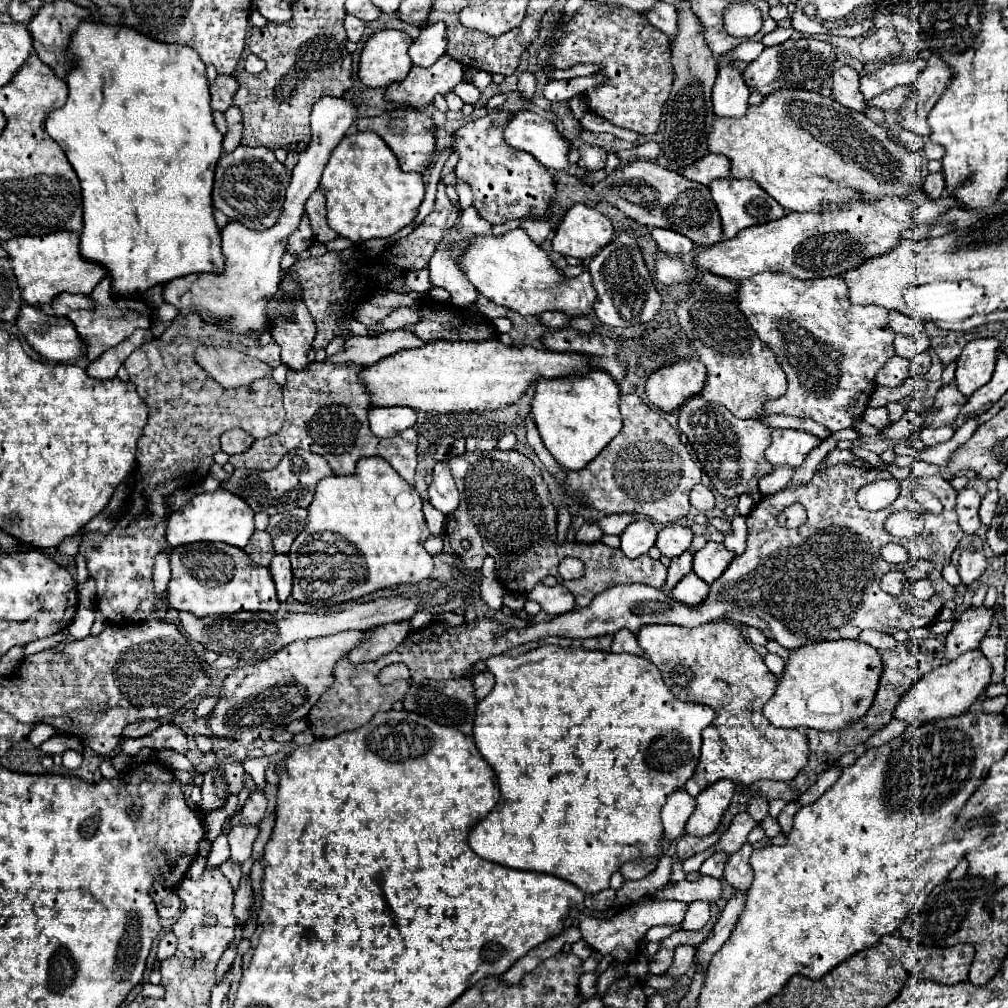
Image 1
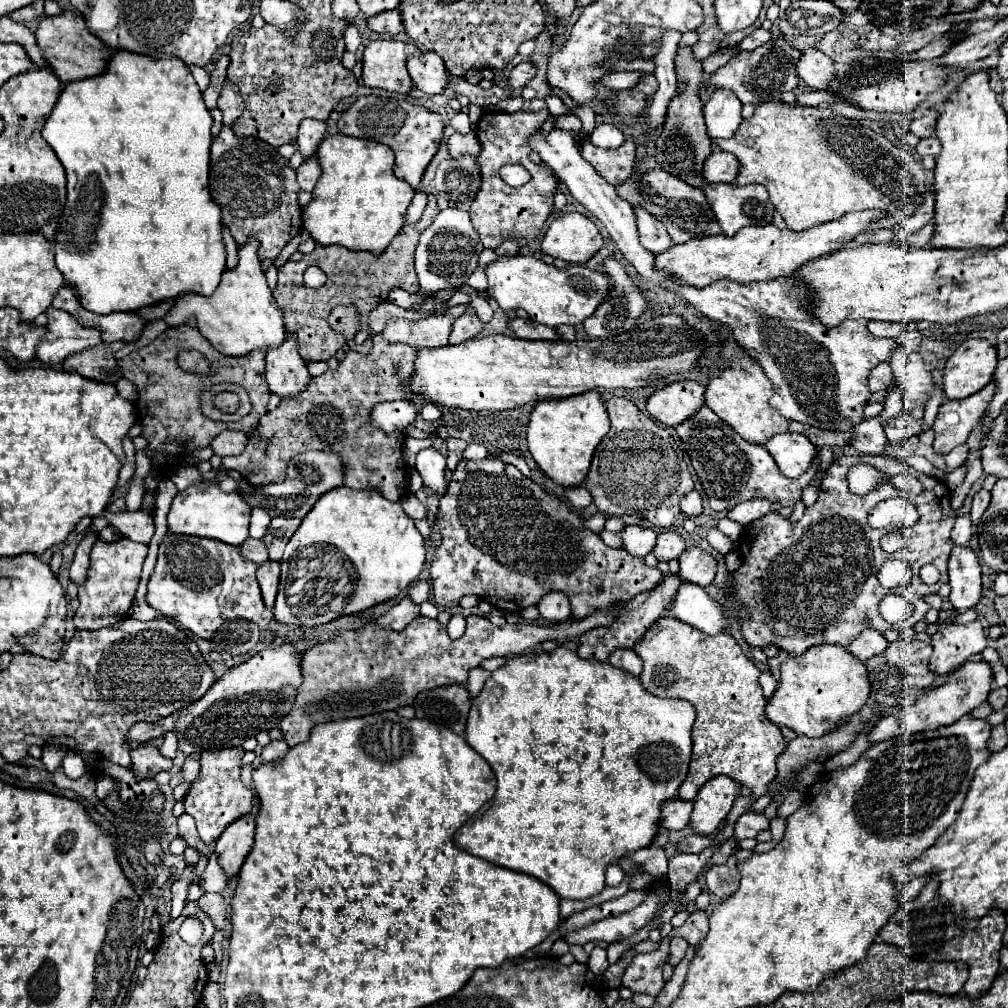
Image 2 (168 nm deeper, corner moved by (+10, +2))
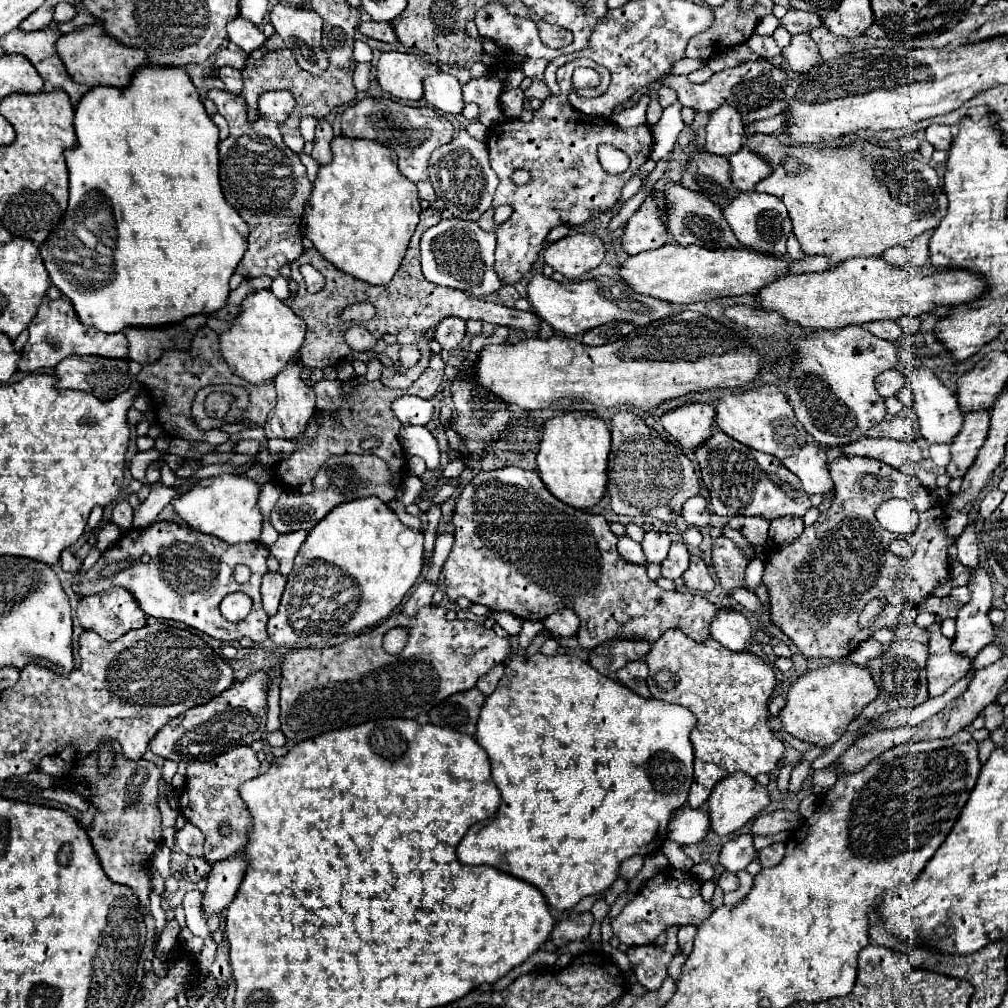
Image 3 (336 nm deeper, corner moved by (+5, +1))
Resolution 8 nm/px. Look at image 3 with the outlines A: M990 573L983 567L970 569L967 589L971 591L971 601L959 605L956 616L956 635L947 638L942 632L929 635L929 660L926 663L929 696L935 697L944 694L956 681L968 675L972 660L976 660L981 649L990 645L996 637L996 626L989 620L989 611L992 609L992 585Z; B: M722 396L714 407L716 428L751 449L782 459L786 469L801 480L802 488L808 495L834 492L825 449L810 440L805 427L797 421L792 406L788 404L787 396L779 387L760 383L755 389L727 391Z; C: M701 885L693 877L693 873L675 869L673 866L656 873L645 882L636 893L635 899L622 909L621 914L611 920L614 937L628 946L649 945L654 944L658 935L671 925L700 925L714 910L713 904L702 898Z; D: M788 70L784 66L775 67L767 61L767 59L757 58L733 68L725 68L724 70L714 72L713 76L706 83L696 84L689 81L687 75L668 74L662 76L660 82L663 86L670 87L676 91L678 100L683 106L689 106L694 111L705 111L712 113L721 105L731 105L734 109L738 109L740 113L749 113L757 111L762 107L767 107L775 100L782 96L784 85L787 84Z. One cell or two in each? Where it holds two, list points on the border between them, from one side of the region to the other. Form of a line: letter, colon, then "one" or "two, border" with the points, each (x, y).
A: two, border (952, 638), (952, 649), (966, 655), (971, 660)
B: two, border (810, 440), (794, 454), (786, 456), (782, 460)
C: one
D: one

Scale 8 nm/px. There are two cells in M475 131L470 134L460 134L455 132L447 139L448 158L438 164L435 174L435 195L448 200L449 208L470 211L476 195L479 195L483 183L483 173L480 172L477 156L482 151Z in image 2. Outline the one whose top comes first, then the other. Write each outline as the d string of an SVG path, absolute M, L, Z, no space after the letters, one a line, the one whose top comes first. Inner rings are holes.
M470 131L470 134L460 134L455 132L447 139L447 149L449 156L457 158L462 154L472 154L478 156L482 151L481 144L479 143L475 131Z
M448 156L438 164L435 176L435 195L446 198L449 208L470 211L483 183L477 156Z

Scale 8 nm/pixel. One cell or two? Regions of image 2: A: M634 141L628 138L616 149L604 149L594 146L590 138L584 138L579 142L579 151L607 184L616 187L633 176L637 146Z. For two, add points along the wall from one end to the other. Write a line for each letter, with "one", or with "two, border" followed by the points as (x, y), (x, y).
A: one

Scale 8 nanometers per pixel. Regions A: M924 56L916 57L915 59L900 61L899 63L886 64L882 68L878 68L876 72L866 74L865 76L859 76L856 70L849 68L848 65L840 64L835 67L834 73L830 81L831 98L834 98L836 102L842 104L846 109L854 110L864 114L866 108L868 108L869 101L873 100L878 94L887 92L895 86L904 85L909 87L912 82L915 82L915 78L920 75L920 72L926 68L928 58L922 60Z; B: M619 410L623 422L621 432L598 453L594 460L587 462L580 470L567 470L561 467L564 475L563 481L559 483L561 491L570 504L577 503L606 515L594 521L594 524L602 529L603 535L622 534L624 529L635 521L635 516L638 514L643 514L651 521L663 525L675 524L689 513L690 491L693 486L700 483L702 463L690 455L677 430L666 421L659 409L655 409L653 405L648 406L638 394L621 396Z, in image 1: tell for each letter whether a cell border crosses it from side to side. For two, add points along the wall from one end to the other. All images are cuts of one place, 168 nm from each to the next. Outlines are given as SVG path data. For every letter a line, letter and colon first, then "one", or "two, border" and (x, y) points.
A: two, border (861, 76), (858, 79), (858, 86), (867, 103)
B: two, border (606, 515), (616, 512), (630, 512), (635, 515)

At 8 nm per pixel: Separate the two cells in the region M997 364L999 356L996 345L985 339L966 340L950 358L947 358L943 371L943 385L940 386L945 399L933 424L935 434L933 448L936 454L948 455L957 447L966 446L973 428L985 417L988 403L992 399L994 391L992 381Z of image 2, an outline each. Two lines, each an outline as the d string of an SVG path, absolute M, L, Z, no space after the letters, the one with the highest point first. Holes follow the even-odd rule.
M970 339L947 358L941 389L949 400L962 400L993 381L999 356L995 343Z
M991 382L976 394L962 400L945 397L933 424L933 448L936 454L948 455L957 447L966 446L976 423L985 417L993 391L994 385Z

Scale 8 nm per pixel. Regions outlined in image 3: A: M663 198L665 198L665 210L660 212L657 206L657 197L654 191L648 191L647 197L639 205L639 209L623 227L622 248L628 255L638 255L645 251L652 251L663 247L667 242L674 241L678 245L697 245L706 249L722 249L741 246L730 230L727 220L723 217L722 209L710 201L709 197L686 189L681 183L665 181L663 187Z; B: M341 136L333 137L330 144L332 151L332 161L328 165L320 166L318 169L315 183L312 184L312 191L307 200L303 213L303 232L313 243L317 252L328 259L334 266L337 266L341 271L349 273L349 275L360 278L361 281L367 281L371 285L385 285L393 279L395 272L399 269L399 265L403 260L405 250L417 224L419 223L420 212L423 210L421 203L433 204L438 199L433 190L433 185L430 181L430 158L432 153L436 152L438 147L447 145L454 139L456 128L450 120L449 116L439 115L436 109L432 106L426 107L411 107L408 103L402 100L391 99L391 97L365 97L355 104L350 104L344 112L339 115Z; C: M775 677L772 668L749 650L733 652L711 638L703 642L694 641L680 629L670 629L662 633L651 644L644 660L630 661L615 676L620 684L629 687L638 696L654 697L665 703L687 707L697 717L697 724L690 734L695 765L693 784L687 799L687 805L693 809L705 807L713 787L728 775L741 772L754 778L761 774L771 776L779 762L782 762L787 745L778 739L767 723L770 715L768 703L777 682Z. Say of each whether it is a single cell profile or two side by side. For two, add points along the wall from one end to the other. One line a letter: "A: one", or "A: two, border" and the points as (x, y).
A: two, border (663, 213), (663, 223), (671, 240)
B: two, border (341, 136), (387, 144), (396, 153), (398, 170), (416, 187), (417, 196), (422, 201)
C: two, border (644, 659), (647, 668), (645, 682), (651, 696)

